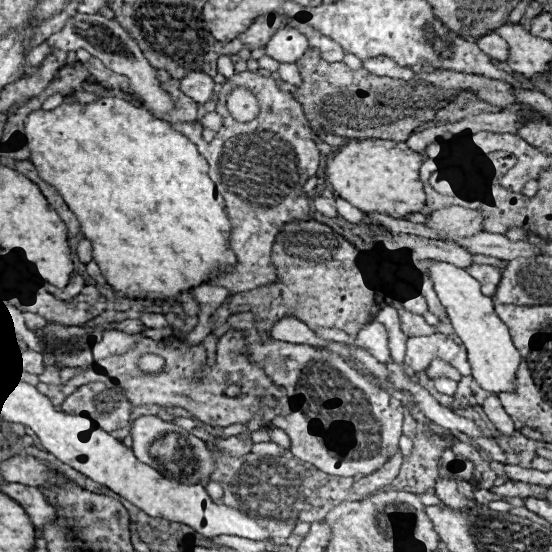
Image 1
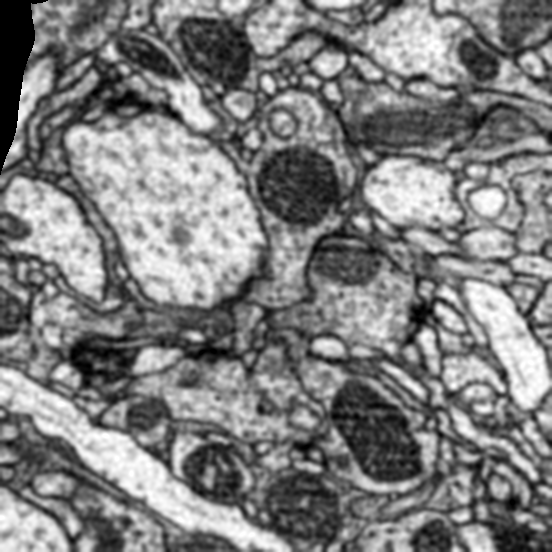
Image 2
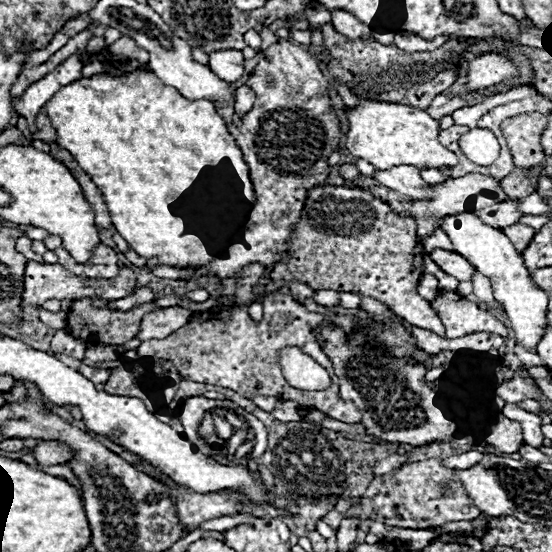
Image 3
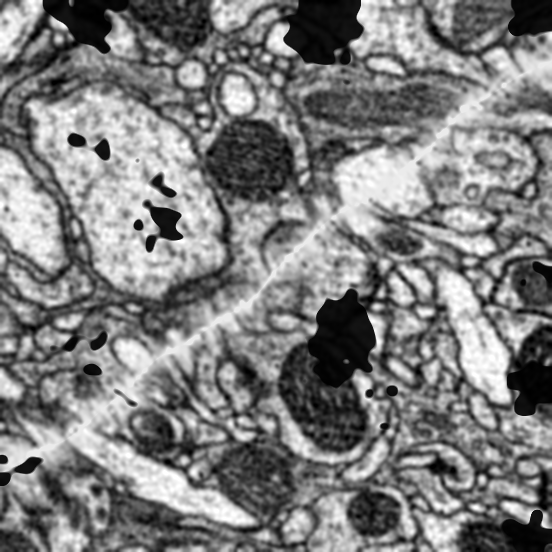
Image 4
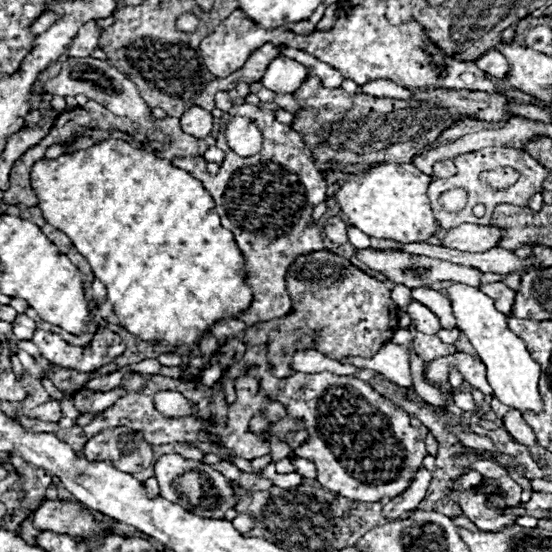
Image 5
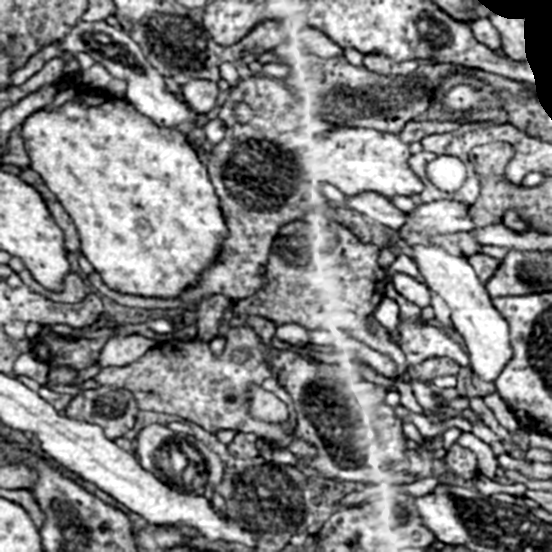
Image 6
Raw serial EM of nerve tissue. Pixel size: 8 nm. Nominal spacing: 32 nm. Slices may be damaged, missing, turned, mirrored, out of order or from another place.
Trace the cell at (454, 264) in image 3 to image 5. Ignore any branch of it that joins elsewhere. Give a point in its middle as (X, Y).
(421, 318)

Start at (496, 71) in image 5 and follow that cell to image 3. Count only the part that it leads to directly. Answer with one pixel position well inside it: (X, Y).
(509, 3)

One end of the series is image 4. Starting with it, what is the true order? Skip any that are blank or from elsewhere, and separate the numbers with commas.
4, 5, 1, 2, 6, 3

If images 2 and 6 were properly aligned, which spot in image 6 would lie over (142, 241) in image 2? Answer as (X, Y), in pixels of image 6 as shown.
(105, 232)

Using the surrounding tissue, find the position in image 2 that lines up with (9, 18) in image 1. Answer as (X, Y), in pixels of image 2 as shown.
(51, 32)

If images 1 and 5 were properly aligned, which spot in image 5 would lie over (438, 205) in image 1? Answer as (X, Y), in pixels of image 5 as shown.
(446, 224)

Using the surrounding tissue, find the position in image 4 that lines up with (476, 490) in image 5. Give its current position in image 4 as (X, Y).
(432, 468)

